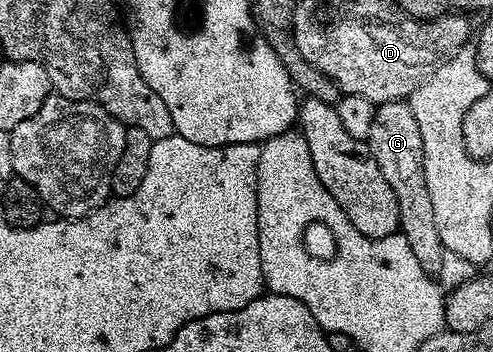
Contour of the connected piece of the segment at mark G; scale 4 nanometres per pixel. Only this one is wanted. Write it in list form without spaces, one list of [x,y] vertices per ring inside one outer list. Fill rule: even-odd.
[[[406,100],[383,102],[375,110],[378,111],[370,122],[370,138],[368,137],[370,155],[376,160],[380,172],[384,172],[384,180],[388,180],[392,192],[396,192],[396,204],[400,204],[398,228],[408,240],[408,248],[412,248],[412,256],[416,256],[420,268],[424,268],[427,274],[437,275],[437,270],[442,266],[444,251],[440,232],[436,228],[436,215],[432,212],[432,200],[428,197],[428,184],[424,180],[424,144],[420,144],[420,128],[416,125],[416,116],[412,116],[412,108]]]

